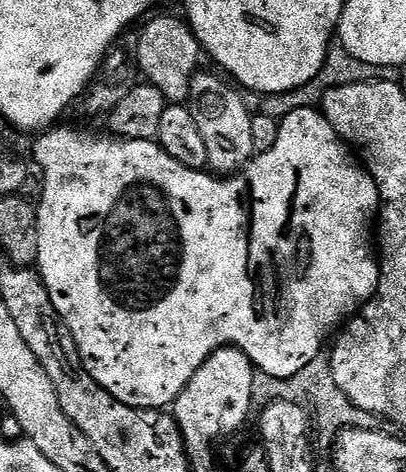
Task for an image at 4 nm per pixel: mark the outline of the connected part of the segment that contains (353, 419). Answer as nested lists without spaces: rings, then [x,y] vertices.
[[[326,354],[319,355],[313,361],[309,361],[309,365],[305,365],[305,369],[301,369],[301,373],[293,373],[293,377],[288,379],[277,381],[272,375],[256,374],[251,394],[252,404],[256,408],[262,409],[276,399],[284,399],[306,407],[312,424],[318,430],[320,427],[328,437],[334,437],[345,429],[381,431],[385,427],[384,420],[380,419],[378,415],[353,405],[353,401],[349,401],[349,397],[345,397],[345,393],[341,393],[341,389],[337,389],[337,381],[333,381],[333,373],[331,372],[331,361]]]

